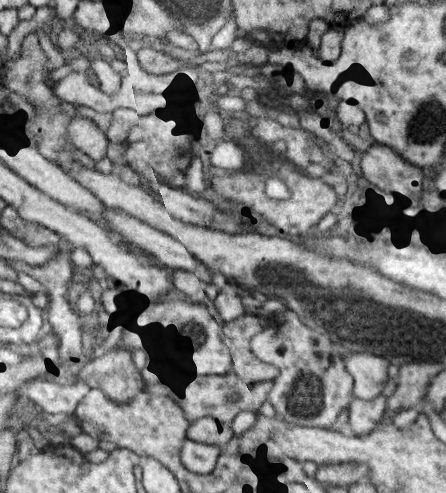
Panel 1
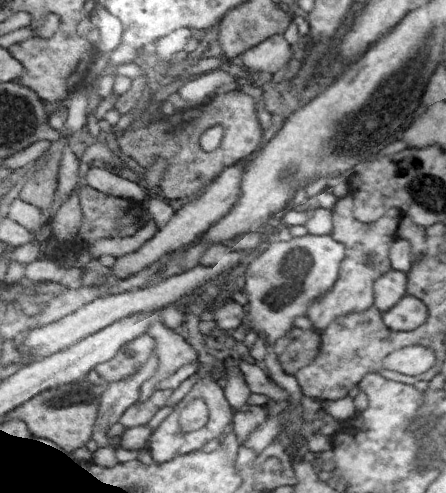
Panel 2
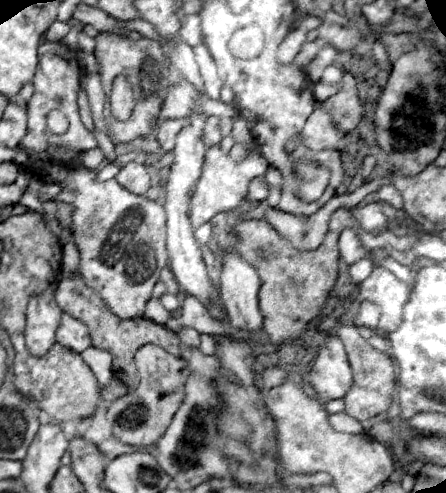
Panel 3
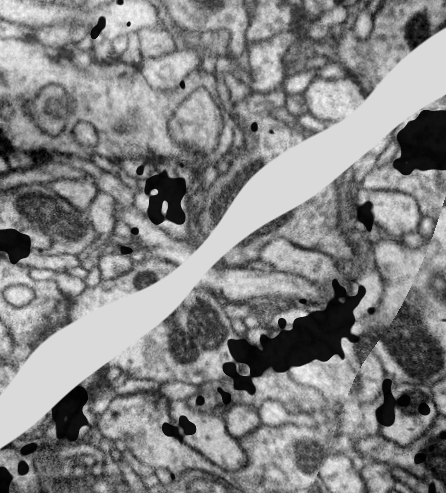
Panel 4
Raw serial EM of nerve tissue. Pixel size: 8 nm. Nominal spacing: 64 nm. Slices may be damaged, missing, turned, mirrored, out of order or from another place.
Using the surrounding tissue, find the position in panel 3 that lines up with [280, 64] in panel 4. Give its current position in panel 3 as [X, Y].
[389, 231]

